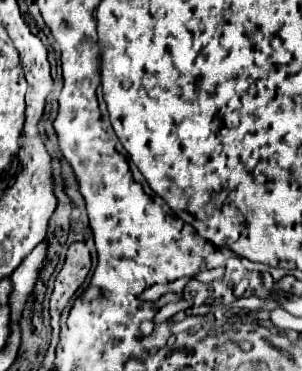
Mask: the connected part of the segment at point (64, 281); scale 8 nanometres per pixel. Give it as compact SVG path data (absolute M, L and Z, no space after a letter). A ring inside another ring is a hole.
M82 241L72 243L68 247L64 267L58 273L54 291L50 295L50 315L52 315L50 323L52 323L54 331L58 331L58 321L60 321L62 309L68 305L68 301L76 293L76 289L86 281L90 265L92 265L92 261L90 261L88 247Z

